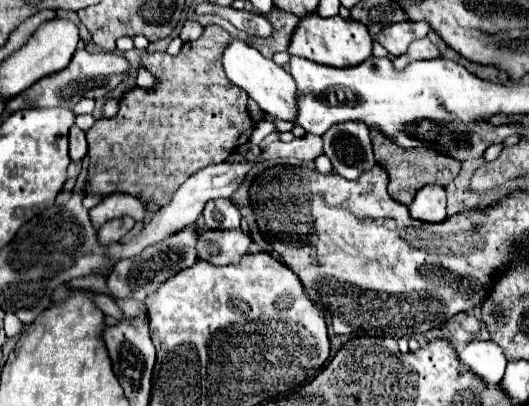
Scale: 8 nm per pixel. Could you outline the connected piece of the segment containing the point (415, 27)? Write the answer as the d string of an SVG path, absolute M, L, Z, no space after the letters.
M399 22L393 26L387 26L377 34L377 42L389 50L393 56L401 56L407 52L407 46L417 40L425 38L429 32L427 22Z

